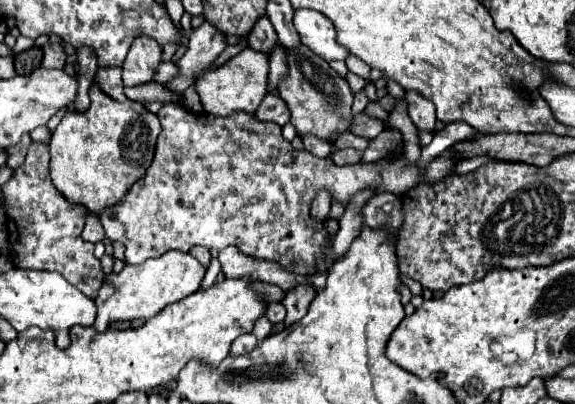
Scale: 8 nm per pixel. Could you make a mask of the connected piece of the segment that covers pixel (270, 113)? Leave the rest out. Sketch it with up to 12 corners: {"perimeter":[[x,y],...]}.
{"perimeter":[[265,95],[255,111],[261,121],[285,125],[291,119],[279,95]]}

